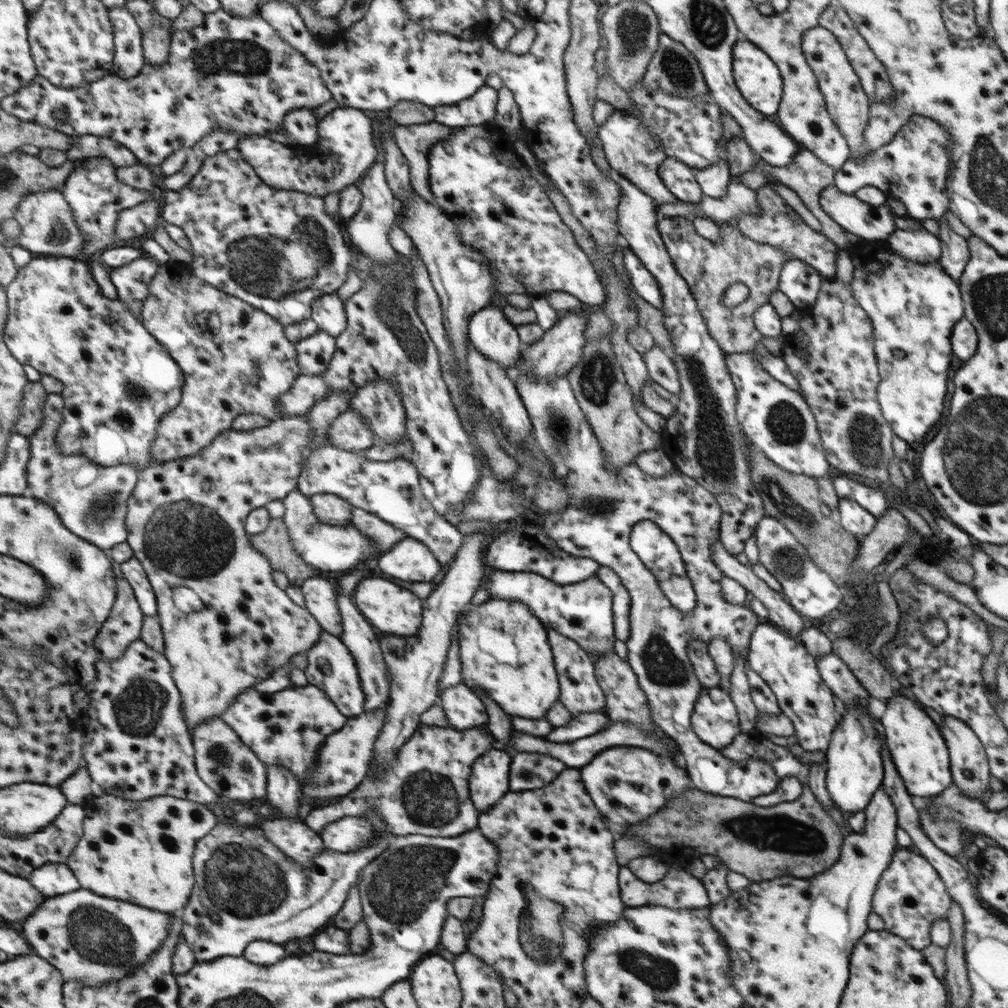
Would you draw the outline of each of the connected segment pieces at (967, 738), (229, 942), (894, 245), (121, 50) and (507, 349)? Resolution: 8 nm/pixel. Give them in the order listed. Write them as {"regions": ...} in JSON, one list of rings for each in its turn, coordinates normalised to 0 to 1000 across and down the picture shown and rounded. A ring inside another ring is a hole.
{"regions":[[[[934,709],[933,727],[943,750],[944,771],[948,781],[960,792],[971,792],[979,784],[979,754],[976,740],[960,718],[951,713]]],[[[366,805],[362,812],[370,816],[377,826],[373,834],[362,841],[347,846],[323,842],[312,851],[310,859],[303,859],[287,851],[278,840],[273,839],[254,819],[239,822],[230,817],[216,817],[214,822],[195,836],[192,850],[194,879],[187,899],[179,904],[183,911],[181,929],[190,938],[197,956],[214,953],[219,949],[241,949],[243,941],[251,934],[267,934],[284,937],[294,932],[304,933],[312,930],[325,919],[334,906],[341,901],[346,884],[355,877],[361,861],[386,837],[390,827],[380,817],[374,805]]],[[[916,224],[912,227],[890,227],[882,235],[883,246],[890,254],[900,256],[913,262],[930,261],[934,253],[931,236],[919,230]]],[[[126,8],[108,9],[108,17],[115,30],[115,56],[110,72],[118,78],[134,77],[146,63],[142,46],[143,32]]],[[[484,302],[468,312],[464,319],[465,340],[481,355],[506,368],[516,354],[512,324],[499,314],[497,307]]]]}

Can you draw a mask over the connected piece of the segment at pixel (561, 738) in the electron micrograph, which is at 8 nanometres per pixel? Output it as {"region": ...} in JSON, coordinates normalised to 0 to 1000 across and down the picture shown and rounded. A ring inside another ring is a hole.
{"region":[[[586,706],[586,708],[572,708],[567,710],[560,720],[549,722],[538,733],[553,738],[568,737],[573,732],[580,732],[591,726],[595,726],[604,720],[605,716],[598,706]]]}

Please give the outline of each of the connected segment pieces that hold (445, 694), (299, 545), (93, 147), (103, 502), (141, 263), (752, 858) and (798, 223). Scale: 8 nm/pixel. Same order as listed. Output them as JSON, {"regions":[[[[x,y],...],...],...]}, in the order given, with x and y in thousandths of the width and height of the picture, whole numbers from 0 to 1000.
{"regions":[[[[457,678],[438,686],[434,698],[441,708],[441,716],[445,723],[469,723],[484,716],[480,696]]],[[[294,485],[280,497],[284,504],[284,509],[281,512],[282,517],[287,523],[293,544],[301,553],[301,556],[304,556],[313,563],[324,567],[348,565],[351,562],[355,562],[355,560],[365,556],[367,550],[370,550],[371,546],[373,546],[370,535],[362,532],[354,522],[350,522],[348,519],[329,521],[320,518],[313,510],[310,494],[303,492],[299,487]]],[[[76,134],[73,144],[66,151],[68,159],[89,158],[90,156],[106,156],[117,166],[141,163],[133,151],[111,137],[96,134]]],[[[50,391],[44,403],[43,421],[33,433],[29,433],[32,440],[32,453],[28,460],[27,469],[29,491],[52,502],[59,509],[60,515],[64,519],[64,522],[76,532],[99,542],[102,546],[112,545],[127,536],[125,523],[128,508],[127,496],[132,493],[131,490],[136,486],[139,467],[134,461],[111,463],[96,461],[86,450],[65,451],[57,437],[60,423],[63,418],[64,402],[63,392]]],[[[142,254],[127,264],[110,267],[110,277],[116,285],[117,296],[124,300],[143,299],[159,264],[156,258]]],[[[801,778],[797,780],[797,786],[790,792],[789,795],[773,797],[764,801],[749,800],[746,796],[742,797],[736,795],[735,793],[701,788],[699,785],[684,782],[684,784],[676,787],[674,790],[668,791],[667,794],[663,796],[663,799],[658,799],[655,803],[652,803],[651,807],[648,808],[643,814],[638,814],[633,818],[624,820],[620,823],[618,828],[633,829],[635,833],[639,833],[641,837],[645,837],[647,841],[650,841],[651,846],[654,845],[656,841],[660,841],[660,843],[668,843],[668,841],[670,841],[670,843],[674,843],[678,849],[688,852],[701,852],[703,848],[710,849],[724,864],[735,867],[744,874],[751,875],[765,873],[771,870],[778,870],[779,868],[789,871],[803,871],[809,870],[810,867],[816,866],[818,862],[824,861],[824,857],[828,857],[830,849],[833,849],[832,837],[835,837],[837,833],[834,821],[830,821],[830,819],[826,817],[826,813],[824,813],[824,812],[822,812],[822,810],[814,804],[813,797],[813,794],[809,794],[809,792],[807,792],[807,787]]],[[[758,181],[750,187],[750,198],[758,207],[753,214],[735,214],[731,224],[735,232],[741,234],[751,241],[758,241],[761,244],[770,245],[777,252],[783,252],[786,256],[794,257],[803,262],[809,269],[813,270],[818,277],[826,277],[828,273],[828,256],[833,247],[816,234],[816,232],[805,228],[798,222],[795,216],[787,212],[787,208],[779,204],[779,200],[773,193]]]]}

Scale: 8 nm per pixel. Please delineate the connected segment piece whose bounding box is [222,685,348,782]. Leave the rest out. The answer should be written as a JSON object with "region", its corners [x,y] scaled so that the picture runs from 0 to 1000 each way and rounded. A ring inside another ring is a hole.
{"region":[[[312,680],[289,681],[289,683],[275,688],[259,687],[250,682],[234,693],[234,696],[223,705],[220,712],[238,729],[241,737],[249,741],[255,750],[258,750],[258,754],[265,761],[271,758],[284,760],[298,776],[304,776],[312,770],[315,758],[314,752],[317,751],[317,745],[320,743],[322,735],[328,728],[340,723],[345,716],[345,712],[334,703],[330,694],[317,682]]]}

